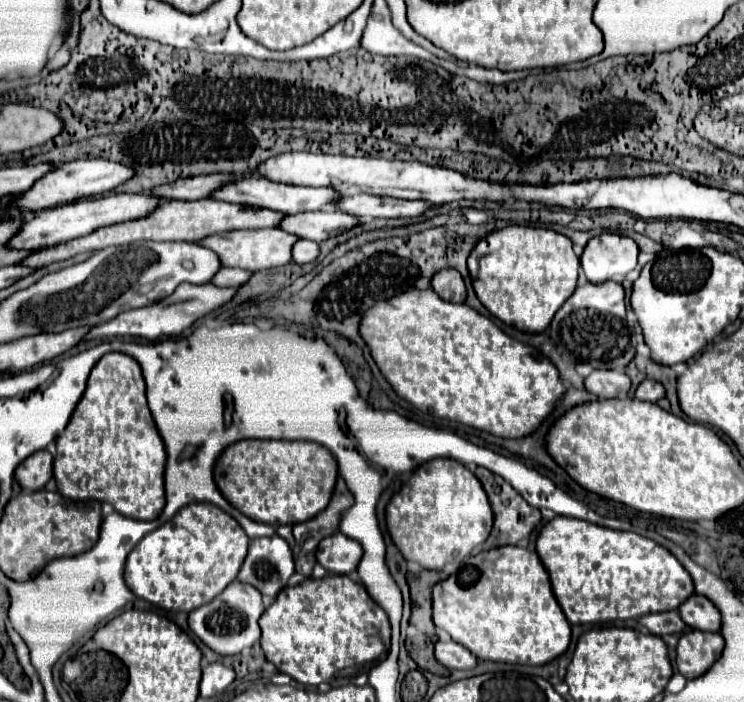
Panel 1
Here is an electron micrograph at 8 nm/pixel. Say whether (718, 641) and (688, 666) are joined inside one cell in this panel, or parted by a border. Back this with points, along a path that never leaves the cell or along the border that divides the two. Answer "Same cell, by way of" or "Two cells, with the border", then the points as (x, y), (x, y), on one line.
Same cell, by way of (708, 648), (702, 663), (688, 668)

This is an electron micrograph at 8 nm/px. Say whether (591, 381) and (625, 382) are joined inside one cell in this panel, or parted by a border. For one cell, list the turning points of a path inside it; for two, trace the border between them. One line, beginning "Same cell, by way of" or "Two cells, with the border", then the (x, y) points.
Same cell, by way of (595, 377)

